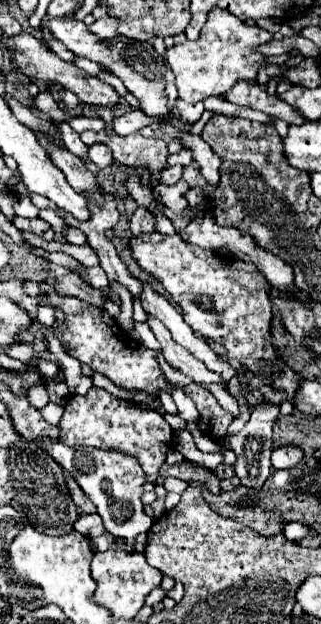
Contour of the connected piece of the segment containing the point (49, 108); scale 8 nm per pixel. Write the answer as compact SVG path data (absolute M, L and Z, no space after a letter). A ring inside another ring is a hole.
M49 90L40 92L33 100L34 107L40 112L49 116L50 120L64 121L74 118L77 115L71 115L64 112L58 106L58 103L53 99Z

